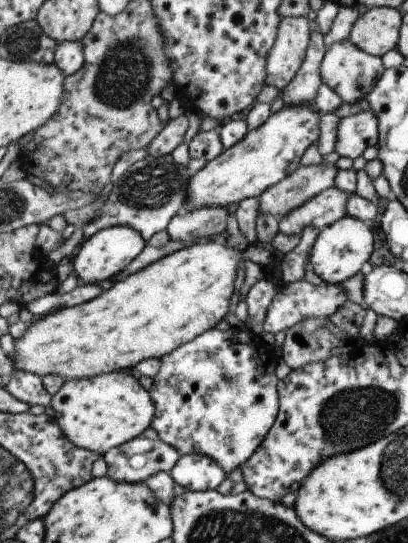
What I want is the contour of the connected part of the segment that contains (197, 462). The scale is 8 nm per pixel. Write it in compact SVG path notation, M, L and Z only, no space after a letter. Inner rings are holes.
M202 453L182 455L170 473L176 484L196 492L215 490L225 479L225 471Z

